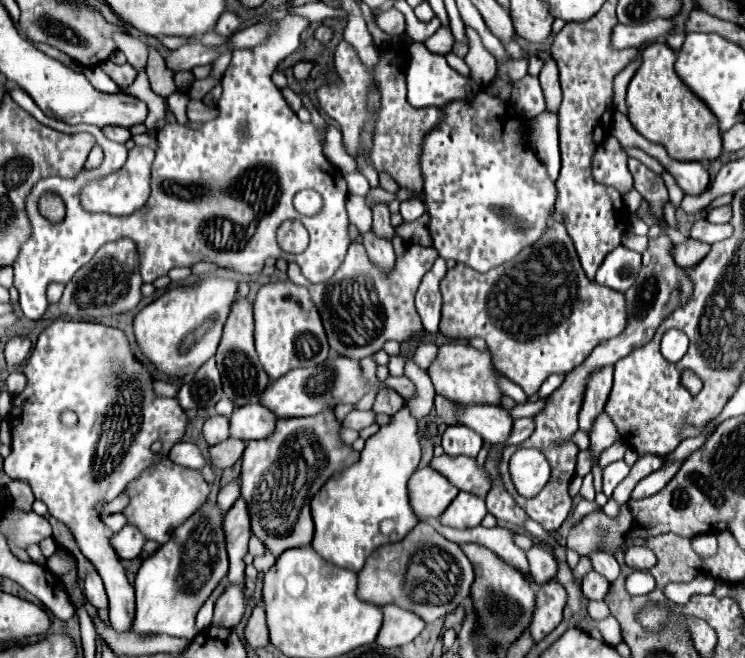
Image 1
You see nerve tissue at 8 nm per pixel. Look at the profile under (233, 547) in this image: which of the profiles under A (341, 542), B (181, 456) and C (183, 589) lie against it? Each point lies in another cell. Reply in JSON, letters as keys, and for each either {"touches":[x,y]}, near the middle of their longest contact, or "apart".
{"A":"apart","B":"apart","C":{"touches":[225,545]}}

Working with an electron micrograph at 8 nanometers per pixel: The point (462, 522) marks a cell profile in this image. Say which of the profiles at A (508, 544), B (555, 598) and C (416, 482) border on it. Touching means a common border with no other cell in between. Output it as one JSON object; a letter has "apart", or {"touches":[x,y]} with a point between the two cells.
{"A":{"touches":[456,528]},"B":"apart","C":{"touches":[448,504]}}

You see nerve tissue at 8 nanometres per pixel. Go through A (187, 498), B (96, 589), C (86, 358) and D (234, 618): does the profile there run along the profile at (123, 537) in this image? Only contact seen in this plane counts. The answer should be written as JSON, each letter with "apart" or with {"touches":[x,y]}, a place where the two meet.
{"A":{"touches":[133,526]},"B":"apart","C":{"touches":[113,548]},"D":"apart"}

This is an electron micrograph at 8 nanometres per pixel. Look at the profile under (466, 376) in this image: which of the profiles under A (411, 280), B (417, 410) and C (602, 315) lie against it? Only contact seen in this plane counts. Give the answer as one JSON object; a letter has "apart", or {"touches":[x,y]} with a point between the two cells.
{"A":"apart","B":{"touches":[431,381]},"C":{"touches":[493,361]}}

